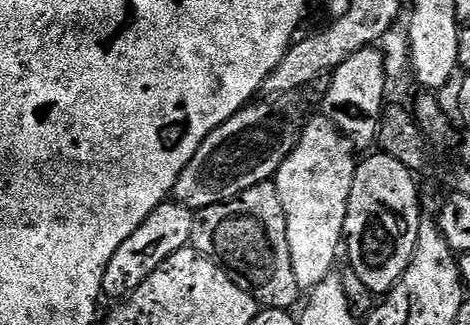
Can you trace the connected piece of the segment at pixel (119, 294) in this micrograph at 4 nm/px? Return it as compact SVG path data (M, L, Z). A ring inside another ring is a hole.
M174 201L160 203L157 209L153 209L153 213L149 213L149 217L145 217L145 221L141 221L141 225L137 225L137 229L133 229L125 245L113 253L113 261L109 261L105 269L103 295L111 298L111 301L122 301L136 291L149 277L149 273L169 261L173 253L190 244L194 220L195 212L188 207L180 207Z

